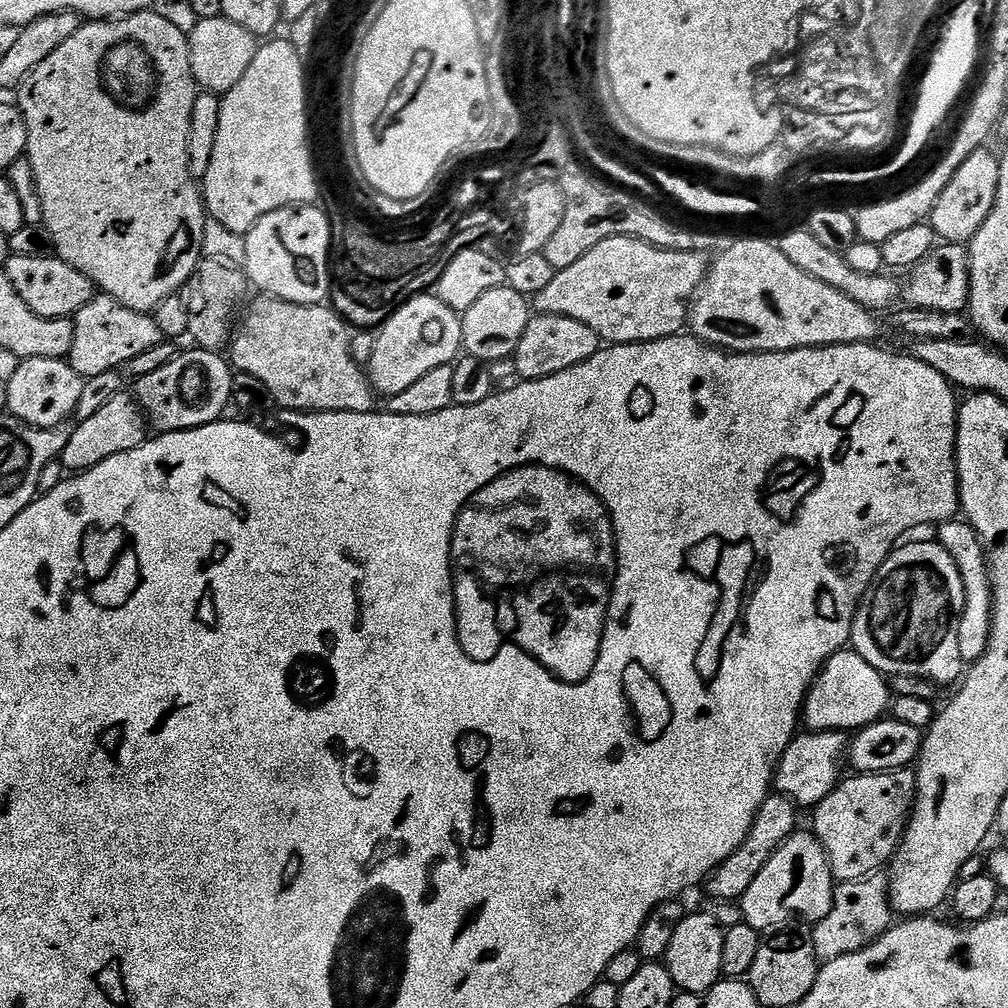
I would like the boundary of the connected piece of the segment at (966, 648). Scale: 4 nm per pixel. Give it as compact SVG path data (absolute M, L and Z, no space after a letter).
M960 518L944 521L939 525L938 542L954 558L958 570L962 574L962 586L964 587L964 609L960 615L958 626L958 650L960 659L964 662L977 660L982 656L988 645L989 625L992 624L992 598L990 578L988 577L988 563L984 558L984 551L980 545L980 539L972 525Z

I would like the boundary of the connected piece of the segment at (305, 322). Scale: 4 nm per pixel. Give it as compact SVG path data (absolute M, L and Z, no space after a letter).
M260 298L264 300L256 300L252 304L252 309L248 312L248 317L239 324L235 329L234 335L230 340L230 349L232 348L232 356L230 355L230 364L236 372L245 372L254 378L258 378L258 382L262 382L262 386L268 392L269 397L273 401L277 400L281 404L281 409L290 412L371 412L377 407L377 397L368 378L365 369L358 361L352 357L352 340L348 336L349 327L344 318L340 316L335 309L325 306L324 304L295 304L294 302L286 302L275 298Z

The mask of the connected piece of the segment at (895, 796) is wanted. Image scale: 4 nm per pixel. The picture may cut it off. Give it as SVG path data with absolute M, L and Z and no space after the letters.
M911 767L896 768L893 772L870 772L867 774L852 774L852 777L841 779L836 789L826 797L821 804L817 804L814 809L816 815L816 828L814 834L819 838L824 852L828 855L828 864L832 867L832 875L837 881L854 881L861 880L873 872L881 871L891 861L896 854L896 848L900 844L900 839L904 837L904 830L908 826L908 817L911 813L912 806L916 802L916 773Z

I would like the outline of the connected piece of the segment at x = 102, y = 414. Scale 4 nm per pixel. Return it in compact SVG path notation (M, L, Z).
M127 394L110 398L110 402L102 406L102 410L94 410L90 418L80 420L77 425L76 429L68 432L68 441L58 457L59 463L64 463L69 468L67 471L72 474L79 474L87 468L98 466L106 462L106 458L114 458L114 454L134 450L144 443L150 432L146 417L140 411L140 405Z

